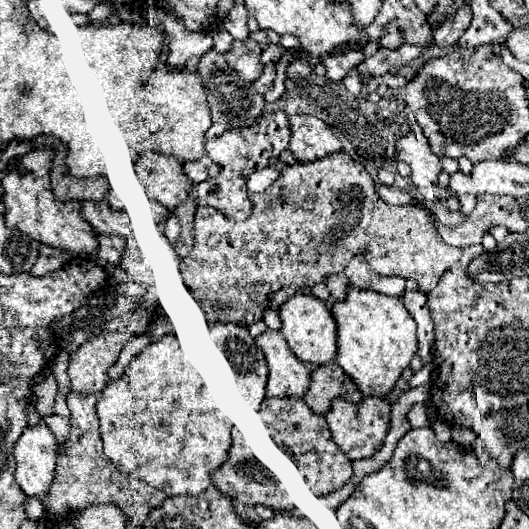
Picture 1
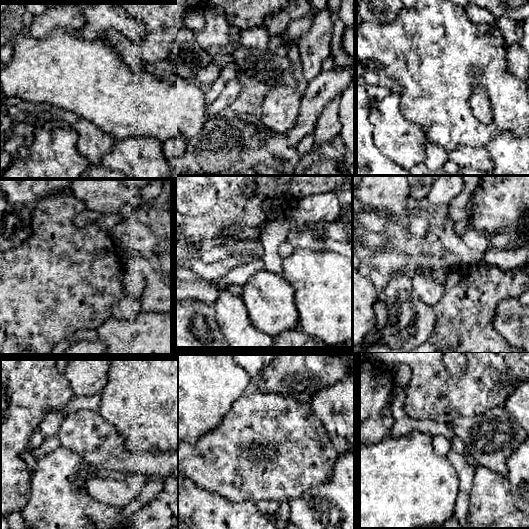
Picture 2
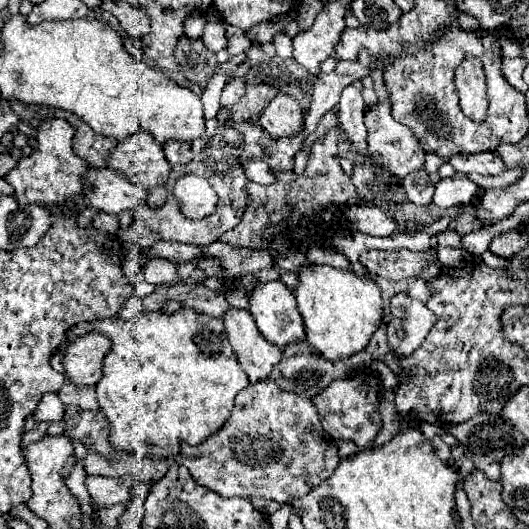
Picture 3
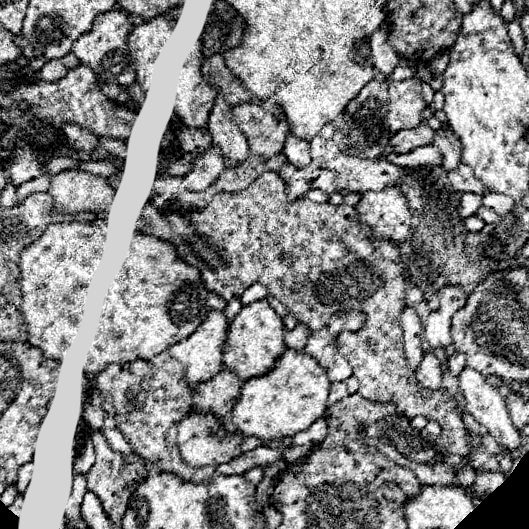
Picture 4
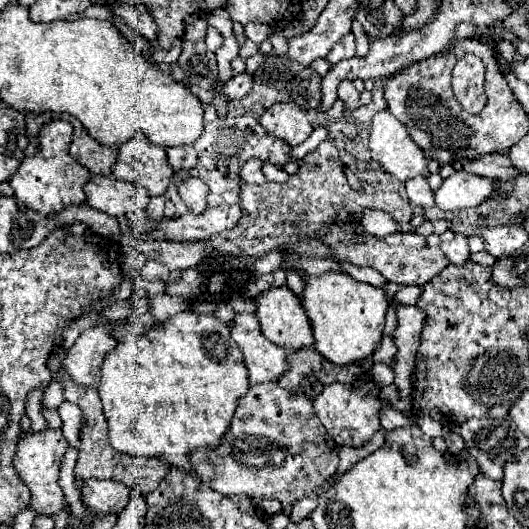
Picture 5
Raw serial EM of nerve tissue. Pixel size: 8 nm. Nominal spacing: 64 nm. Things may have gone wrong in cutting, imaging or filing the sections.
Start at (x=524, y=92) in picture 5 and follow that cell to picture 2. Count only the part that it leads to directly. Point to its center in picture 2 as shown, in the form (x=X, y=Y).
(x=518, y=60)

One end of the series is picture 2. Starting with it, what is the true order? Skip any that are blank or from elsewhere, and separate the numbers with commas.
2, 3, 5, 1, 4

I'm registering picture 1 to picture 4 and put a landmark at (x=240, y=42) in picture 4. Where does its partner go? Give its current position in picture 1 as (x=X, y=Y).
(x=60, y=159)

